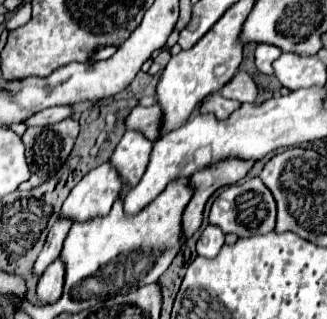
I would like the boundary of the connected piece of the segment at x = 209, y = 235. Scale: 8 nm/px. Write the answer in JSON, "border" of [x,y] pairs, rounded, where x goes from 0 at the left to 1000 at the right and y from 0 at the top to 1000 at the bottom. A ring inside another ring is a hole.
{"border":[[[630,708],[630,721],[618,727],[606,765],[599,765],[599,784],[606,784],[606,803],[624,803],[624,809],[661,809],[673,777],[685,771],[685,734],[661,715],[661,708]]]}

